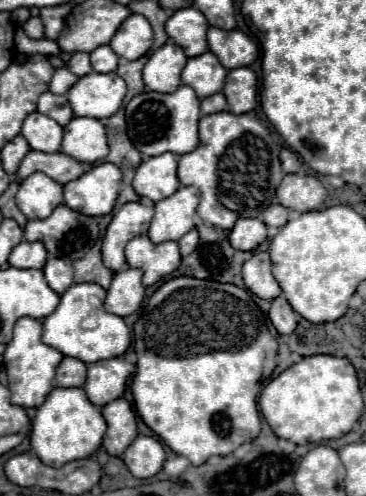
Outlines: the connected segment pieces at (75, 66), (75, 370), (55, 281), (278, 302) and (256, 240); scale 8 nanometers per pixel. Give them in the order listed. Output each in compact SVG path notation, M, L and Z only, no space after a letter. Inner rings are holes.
M76 51L76 53L72 55L72 59L68 61L68 69L70 69L74 75L78 75L78 77L88 75L88 73L92 71L92 67L90 67L90 53Z
M64 357L56 371L56 385L58 387L84 387L86 383L86 363L80 359Z
M50 257L44 265L44 275L46 275L46 281L48 285L58 293L62 295L72 283L74 283L74 271L72 267L64 261L64 259L58 259L58 257Z
M280 295L280 297L276 297L272 301L272 307L270 307L270 313L268 315L270 315L272 325L276 327L276 331L280 335L294 333L294 329L298 325L298 319L300 319L300 315L290 307L290 303L286 301L284 295Z
M238 219L230 231L230 245L238 251L252 251L268 237L268 227L260 219Z

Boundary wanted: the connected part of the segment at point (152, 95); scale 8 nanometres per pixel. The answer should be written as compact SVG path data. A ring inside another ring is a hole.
M180 85L174 93L144 91L126 105L126 123L130 141L140 153L148 157L162 155L166 151L176 155L194 151L200 143L198 121L200 121L200 99L188 85Z

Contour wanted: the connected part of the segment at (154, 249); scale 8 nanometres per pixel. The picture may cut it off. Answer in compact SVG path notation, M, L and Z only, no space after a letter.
M140 235L134 237L128 245L126 245L126 261L130 267L138 267L144 271L144 285L154 285L158 279L162 279L164 275L170 275L174 269L178 269L180 265L180 251L178 251L178 243L176 241L166 241L166 243L152 243L148 239L148 235Z

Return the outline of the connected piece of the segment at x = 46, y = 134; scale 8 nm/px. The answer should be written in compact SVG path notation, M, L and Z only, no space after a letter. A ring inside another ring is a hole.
M34 111L26 117L22 125L22 135L28 139L30 147L34 151L44 153L56 153L62 145L62 125L58 125L54 119Z

